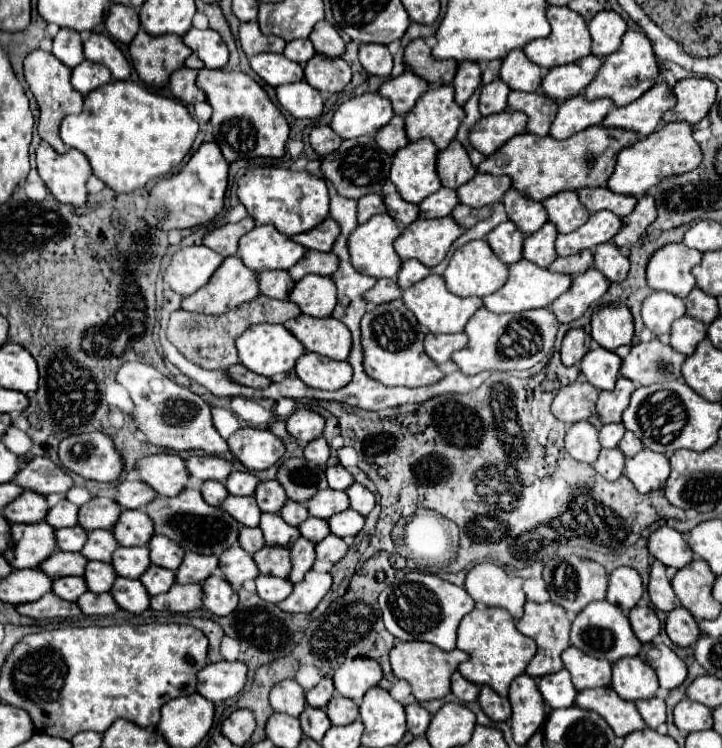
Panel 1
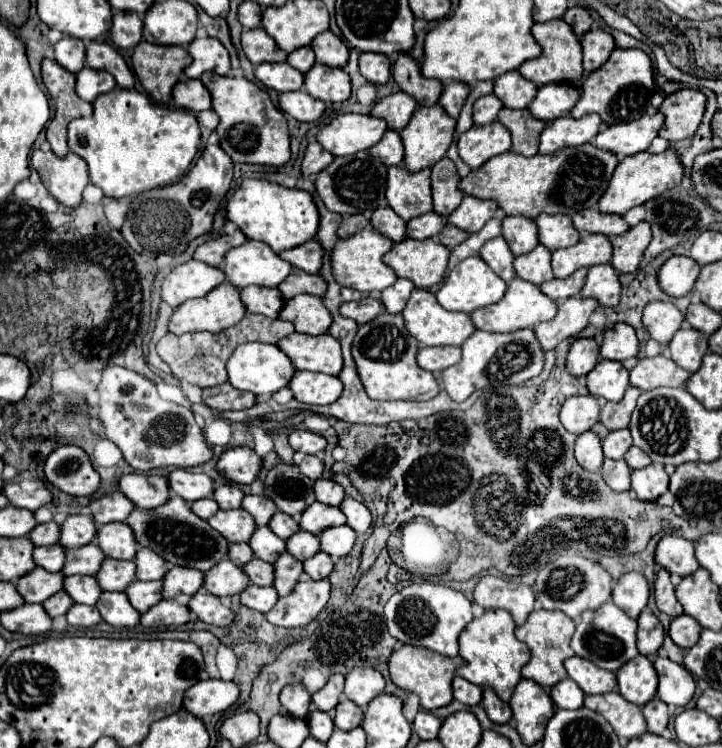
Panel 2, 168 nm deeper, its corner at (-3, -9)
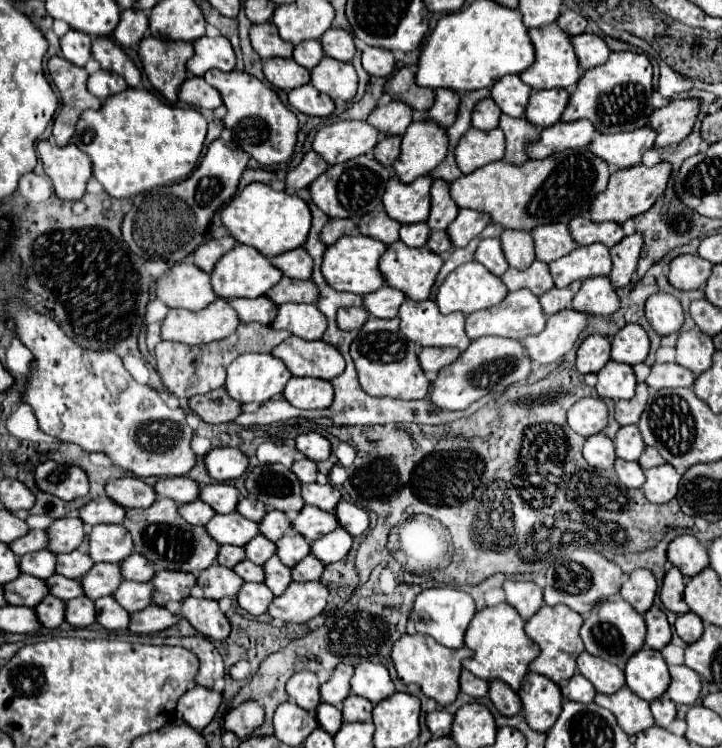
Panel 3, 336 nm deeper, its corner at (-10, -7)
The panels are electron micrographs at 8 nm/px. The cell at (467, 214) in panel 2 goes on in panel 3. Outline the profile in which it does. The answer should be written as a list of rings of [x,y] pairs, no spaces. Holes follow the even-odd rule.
[[[460,209],[458,217],[448,227],[448,235],[452,239],[452,245],[466,247],[468,241],[478,237],[488,223],[490,223],[488,213],[474,211],[474,209]]]

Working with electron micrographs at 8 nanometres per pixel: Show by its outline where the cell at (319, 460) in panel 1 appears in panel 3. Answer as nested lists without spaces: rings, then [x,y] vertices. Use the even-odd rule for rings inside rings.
[[[300,459],[300,461],[294,461],[292,465],[296,477],[302,481],[302,483],[314,483],[316,481],[316,473],[318,473],[318,465],[310,459]]]

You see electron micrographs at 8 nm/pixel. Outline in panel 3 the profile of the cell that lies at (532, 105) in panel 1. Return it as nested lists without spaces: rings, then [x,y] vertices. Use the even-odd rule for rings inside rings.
[[[508,115],[500,117],[500,129],[506,135],[506,161],[514,165],[522,165],[528,161],[526,155],[526,139],[538,139],[542,127],[532,125],[528,119],[514,119]]]

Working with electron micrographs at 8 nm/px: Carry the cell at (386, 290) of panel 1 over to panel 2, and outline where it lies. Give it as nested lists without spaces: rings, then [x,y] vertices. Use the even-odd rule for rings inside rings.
[[[367,297],[363,301],[353,301],[353,303],[345,303],[339,311],[341,315],[345,317],[353,317],[359,325],[371,321],[373,317],[379,315],[379,311],[383,309],[383,305],[379,305],[379,299],[373,299],[373,297]]]

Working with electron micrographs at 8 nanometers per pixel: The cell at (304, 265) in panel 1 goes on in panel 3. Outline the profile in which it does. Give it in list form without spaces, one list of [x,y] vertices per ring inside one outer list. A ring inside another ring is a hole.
[[[282,277],[282,281],[274,285],[274,289],[270,289],[268,297],[278,305],[288,303],[288,301],[290,303],[316,303],[320,297],[320,291],[312,279],[296,281],[296,279]]]

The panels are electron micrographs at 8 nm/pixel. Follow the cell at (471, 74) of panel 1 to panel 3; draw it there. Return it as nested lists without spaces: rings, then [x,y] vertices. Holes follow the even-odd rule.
[[[436,89],[436,101],[426,113],[426,119],[438,121],[444,127],[454,125],[458,117],[458,105],[460,105],[460,95],[454,93],[452,89]]]

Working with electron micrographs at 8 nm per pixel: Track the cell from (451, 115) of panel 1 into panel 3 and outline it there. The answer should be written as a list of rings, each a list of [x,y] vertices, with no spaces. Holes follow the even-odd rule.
[[[420,119],[410,123],[402,135],[402,153],[392,165],[396,175],[404,183],[428,175],[436,169],[448,153],[448,133],[446,127],[430,119]]]

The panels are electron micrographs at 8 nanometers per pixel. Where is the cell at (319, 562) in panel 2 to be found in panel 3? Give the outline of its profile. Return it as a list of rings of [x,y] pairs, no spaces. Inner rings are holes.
[[[314,555],[304,557],[298,565],[292,567],[294,581],[318,581],[322,573],[324,573],[324,563],[318,561]]]

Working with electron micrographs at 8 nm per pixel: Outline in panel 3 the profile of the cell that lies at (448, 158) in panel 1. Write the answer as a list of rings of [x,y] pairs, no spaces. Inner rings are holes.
[[[434,181],[432,183],[432,209],[428,217],[428,225],[432,231],[446,229],[458,215],[458,205],[450,197],[450,183],[448,181]]]

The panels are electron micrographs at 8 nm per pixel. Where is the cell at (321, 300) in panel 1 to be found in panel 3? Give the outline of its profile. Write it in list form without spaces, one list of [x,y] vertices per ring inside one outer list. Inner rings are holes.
[[[284,303],[272,323],[274,329],[290,329],[302,339],[320,339],[328,327],[326,315],[314,303]]]

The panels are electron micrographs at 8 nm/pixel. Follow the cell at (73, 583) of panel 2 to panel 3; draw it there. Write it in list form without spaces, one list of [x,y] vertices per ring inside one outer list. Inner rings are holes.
[[[52,575],[52,577],[48,577],[46,583],[50,585],[50,595],[60,597],[64,601],[70,601],[74,597],[86,597],[78,579],[68,579],[68,577]]]

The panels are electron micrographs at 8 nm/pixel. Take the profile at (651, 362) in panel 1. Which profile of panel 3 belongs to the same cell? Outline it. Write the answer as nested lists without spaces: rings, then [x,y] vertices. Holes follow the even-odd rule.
[[[656,363],[652,365],[652,371],[646,379],[646,385],[652,389],[664,389],[664,387],[692,387],[694,373],[690,369],[678,365],[678,363]]]

